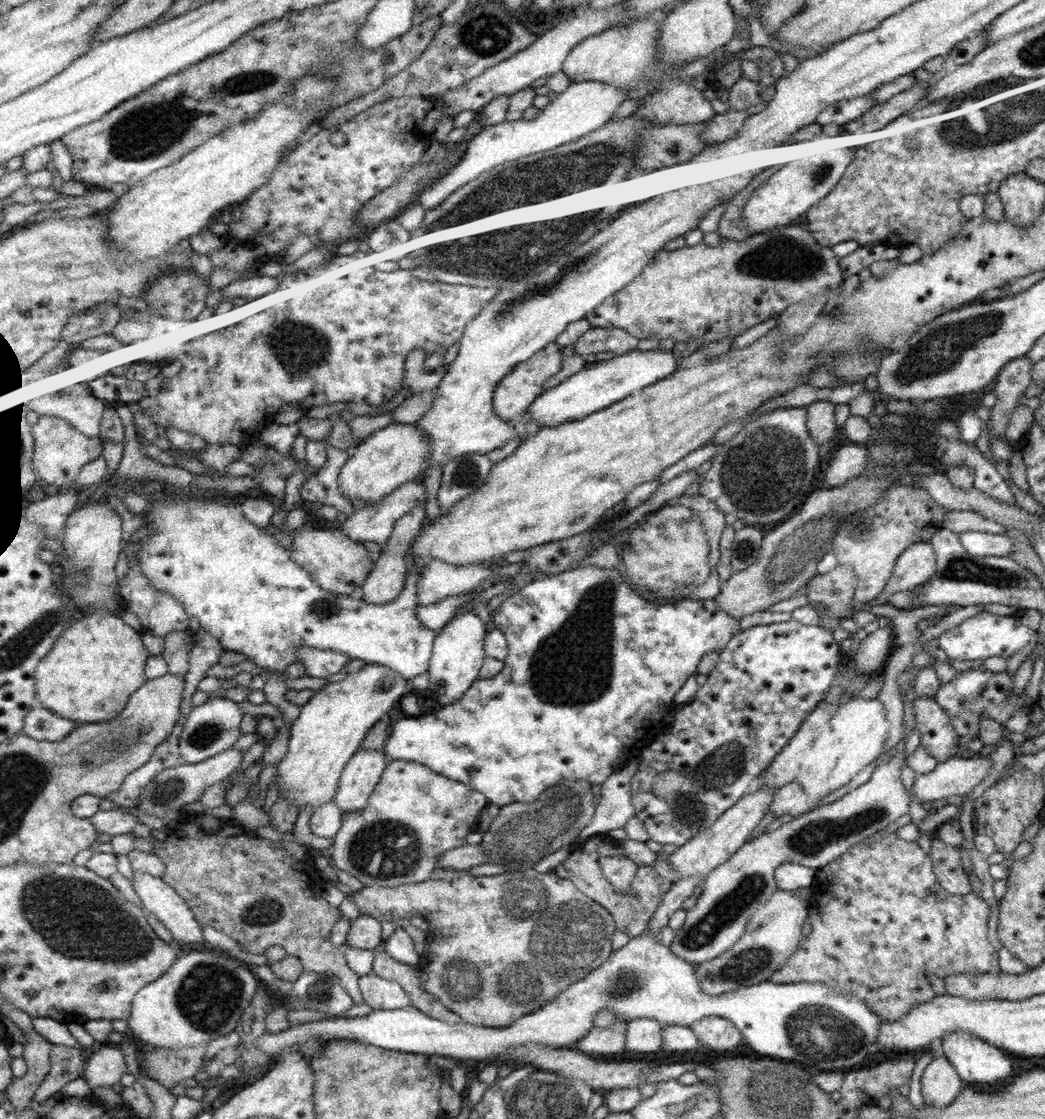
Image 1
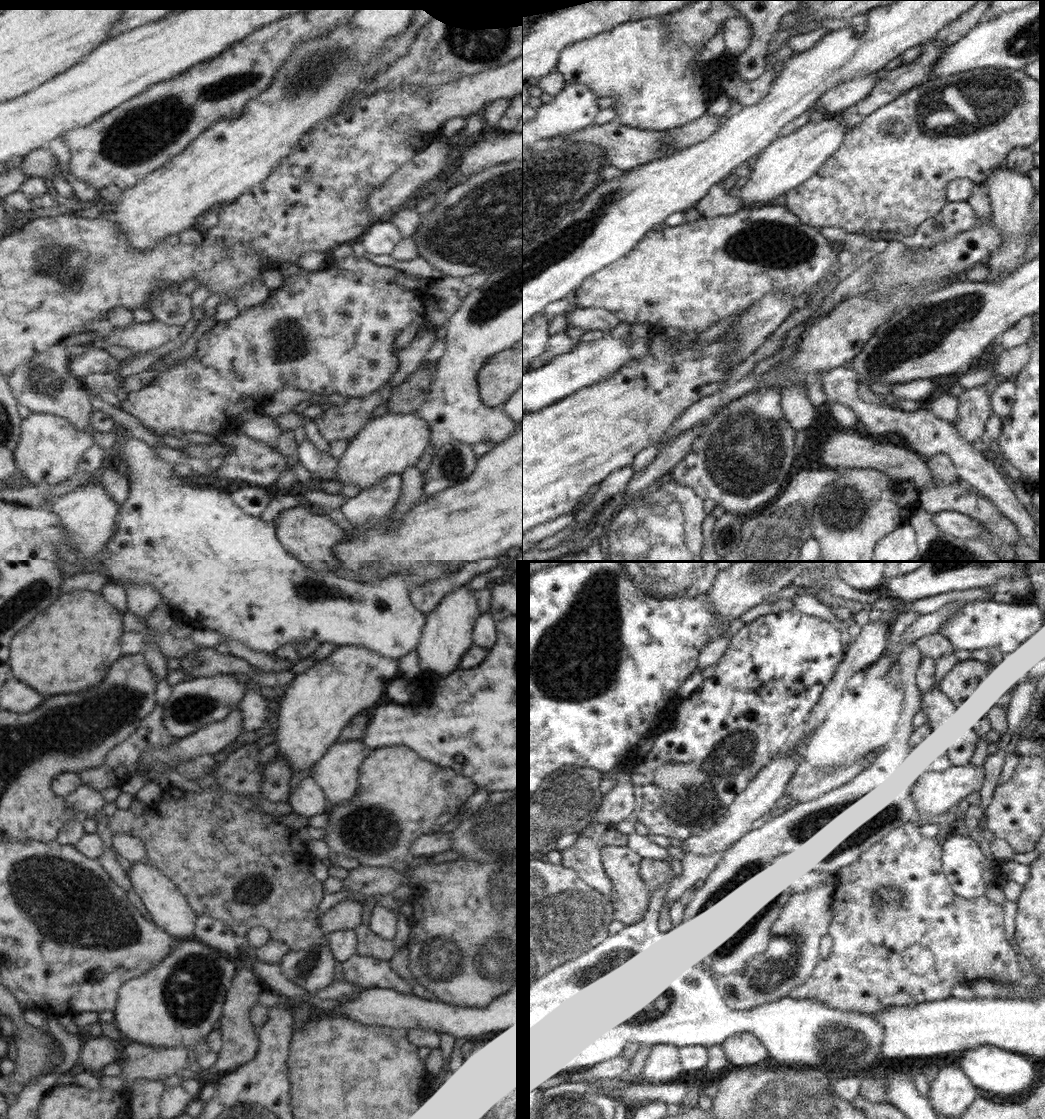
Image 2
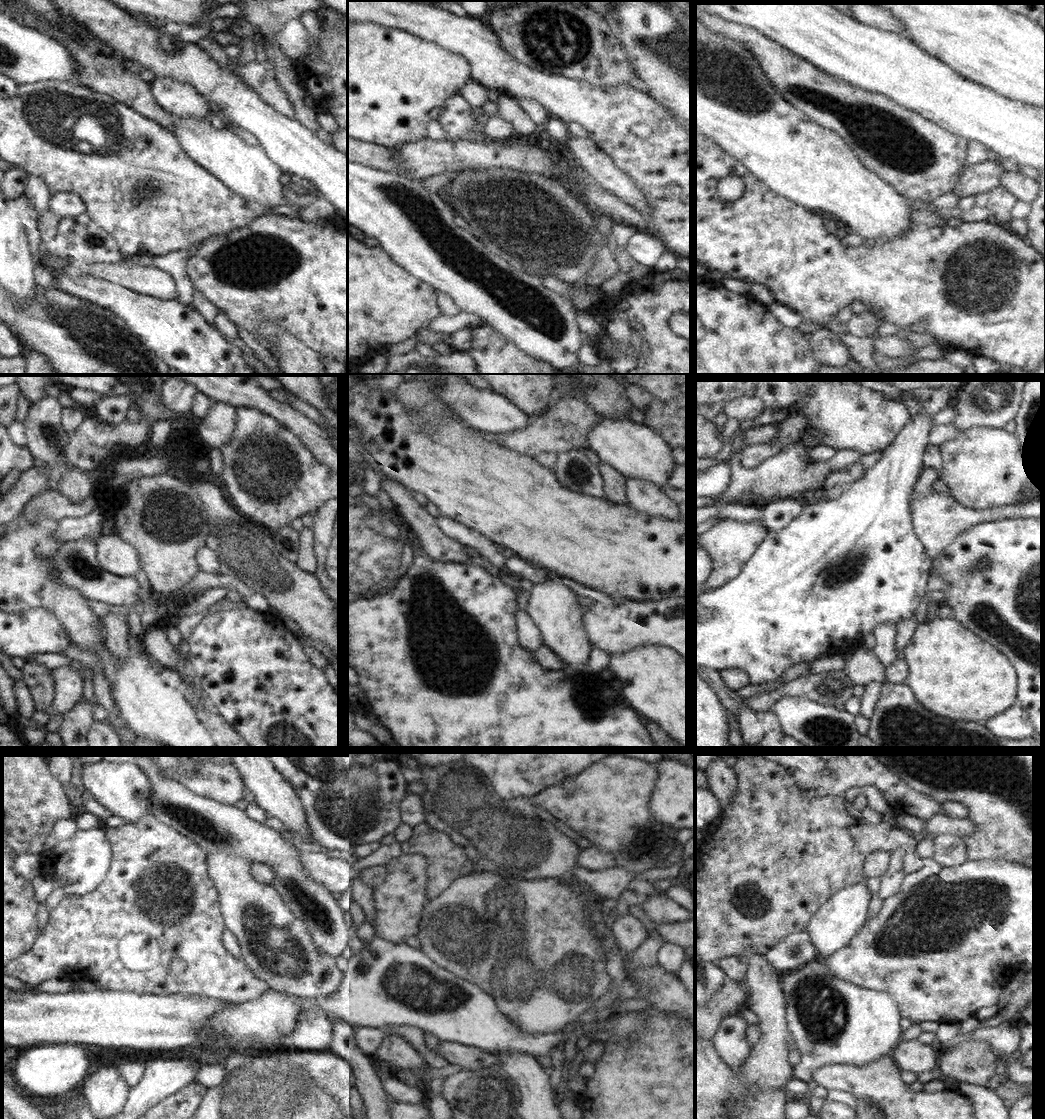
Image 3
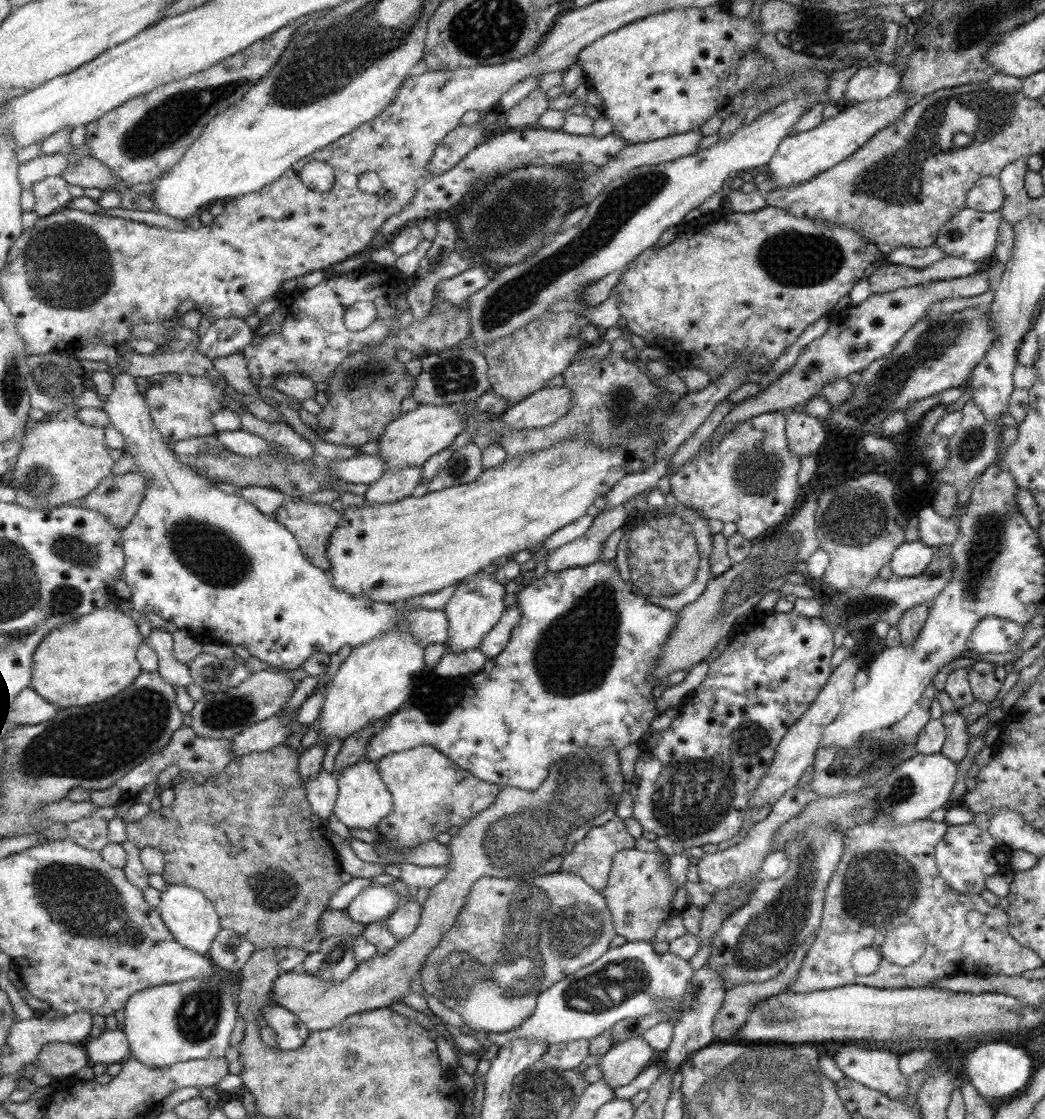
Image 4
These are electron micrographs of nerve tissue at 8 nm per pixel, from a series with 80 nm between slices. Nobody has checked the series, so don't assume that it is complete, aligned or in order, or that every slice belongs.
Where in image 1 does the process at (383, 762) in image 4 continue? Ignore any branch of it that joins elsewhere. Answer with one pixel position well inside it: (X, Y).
(415, 816)

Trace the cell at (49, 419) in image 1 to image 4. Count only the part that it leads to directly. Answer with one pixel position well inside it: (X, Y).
(63, 460)

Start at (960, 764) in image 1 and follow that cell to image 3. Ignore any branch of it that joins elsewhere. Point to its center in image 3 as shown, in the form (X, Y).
(122, 788)

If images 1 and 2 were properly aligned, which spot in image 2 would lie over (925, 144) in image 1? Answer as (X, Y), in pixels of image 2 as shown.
(909, 131)

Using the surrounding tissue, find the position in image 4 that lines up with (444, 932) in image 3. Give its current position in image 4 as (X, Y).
(589, 929)

